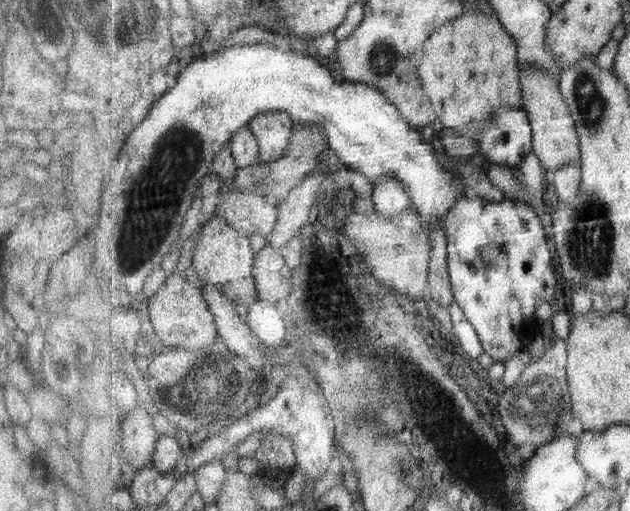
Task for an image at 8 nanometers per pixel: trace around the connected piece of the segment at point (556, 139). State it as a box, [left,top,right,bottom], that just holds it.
[519,65,581,173]

